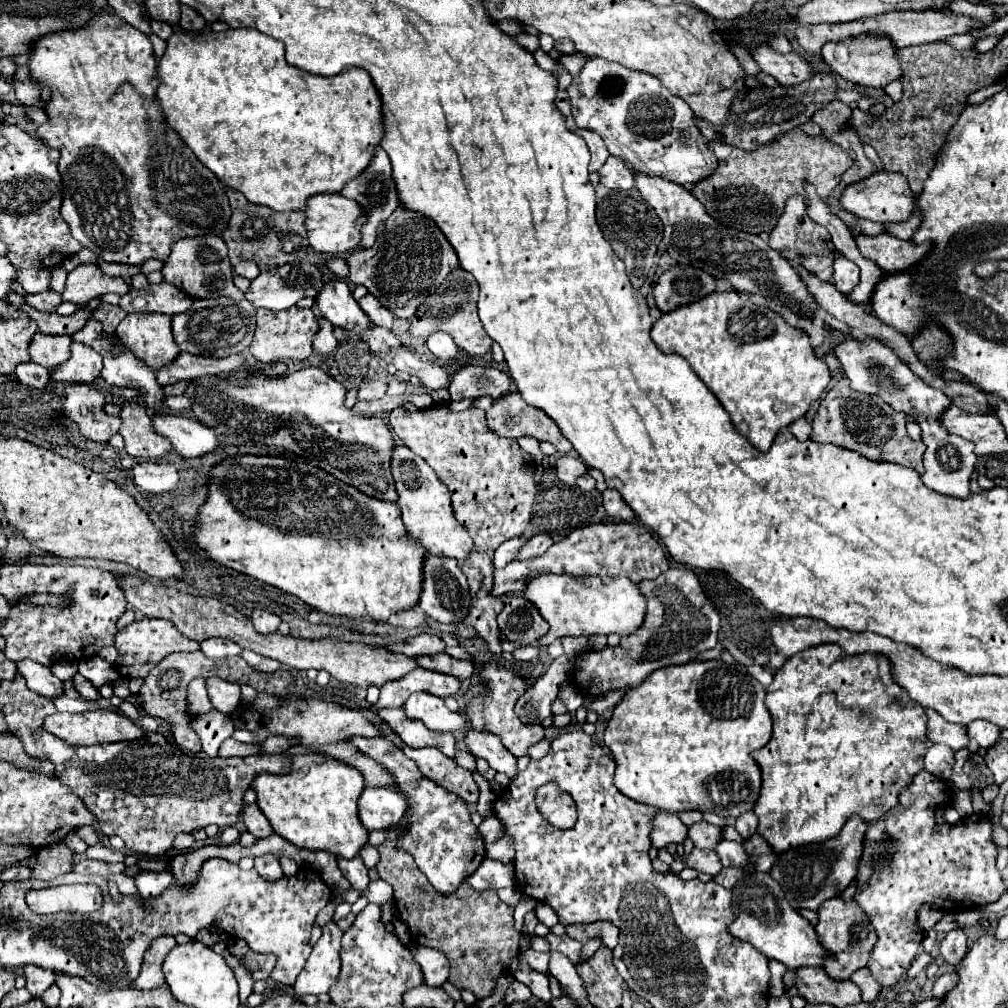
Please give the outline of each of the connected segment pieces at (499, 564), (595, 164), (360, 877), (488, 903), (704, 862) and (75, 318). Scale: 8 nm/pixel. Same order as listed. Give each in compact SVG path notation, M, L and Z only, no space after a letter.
M517 537L517 539L511 539L507 543L503 543L499 549L495 549L495 557L493 557L493 563L495 563L495 569L503 569L509 561L515 559L517 551L525 545L525 537Z
M573 125L573 131L585 139L589 151L591 151L591 163L589 163L589 171L599 171L599 167L605 163L605 159L609 157L607 153L607 147L603 143L603 139L599 135L595 135L595 131L583 131L583 129L577 129Z
M359 855L353 859L339 859L339 869L355 889L363 891L367 887L367 883L369 883L367 867L363 865L363 859Z
M399 825L389 829L385 843L377 847L381 859L375 869L393 887L399 919L407 925L415 943L435 947L447 955L451 963L449 983L457 989L469 989L477 999L485 999L495 989L499 975L521 955L521 933L513 927L513 909L497 897L497 891L471 891L467 881L451 895L437 893L419 867L415 867L411 855L395 847L397 837Z
M693 849L691 853L687 853L685 857L675 855L675 859L681 859L685 863L685 867L697 869L699 873L709 873L709 875L717 875L723 865L719 861L719 857L715 855L715 851L703 851L703 849Z
M11 291L11 295L7 295L5 301L11 303L11 305L15 305L15 307L19 307L27 315L31 315L31 321L37 323L39 333L45 333L45 335L73 335L91 317L91 311L89 309L79 309L73 315L67 315L67 317L63 317L59 313L41 313L41 311L37 311L33 307L25 305L23 295L17 295L15 291Z

